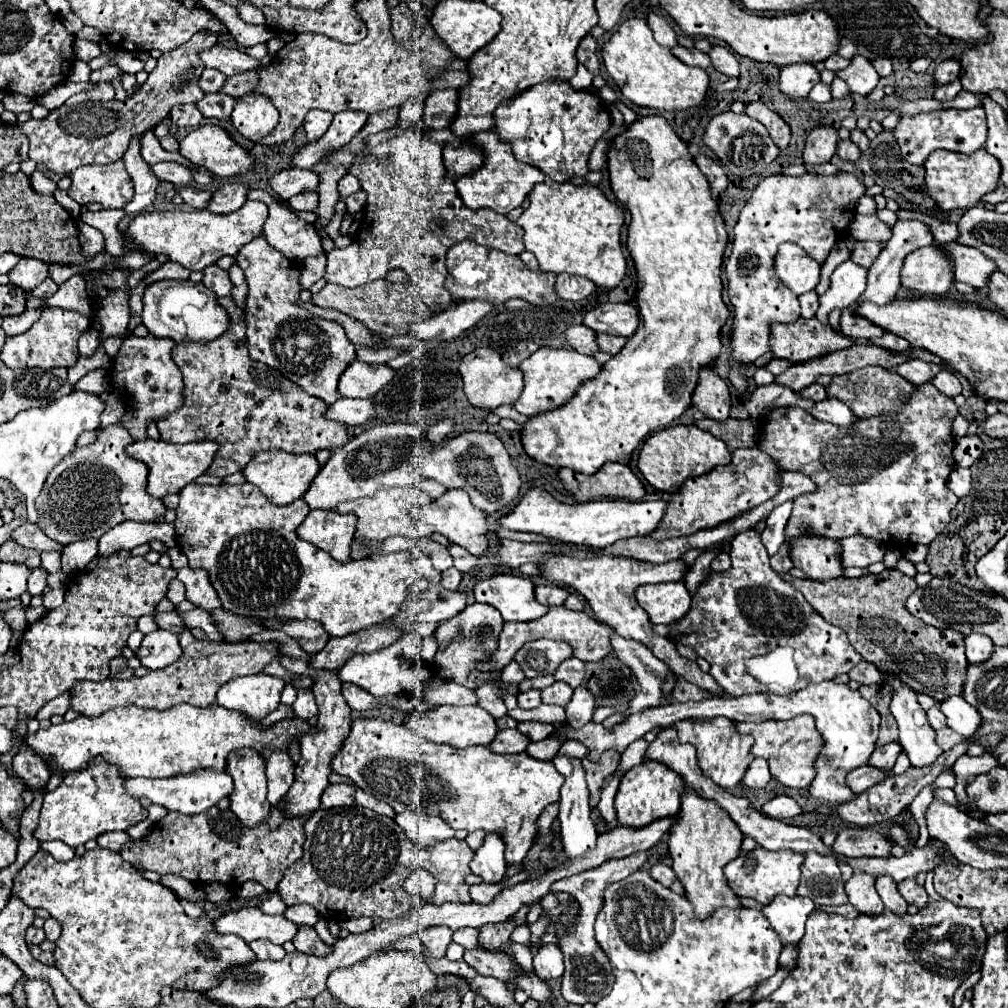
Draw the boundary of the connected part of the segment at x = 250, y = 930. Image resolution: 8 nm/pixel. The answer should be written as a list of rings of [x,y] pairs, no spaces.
[[[257,907],[229,911],[213,921],[213,929],[219,935],[239,935],[247,943],[255,939],[267,939],[277,945],[291,941],[297,933],[297,925],[293,921],[285,919],[283,915],[265,915]]]

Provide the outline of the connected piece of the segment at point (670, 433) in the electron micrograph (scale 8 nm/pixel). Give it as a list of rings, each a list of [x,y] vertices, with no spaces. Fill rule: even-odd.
[[[675,425],[663,431],[657,431],[651,435],[641,453],[639,453],[639,471],[641,475],[659,491],[673,493],[681,487],[681,483],[687,477],[699,477],[703,473],[709,473],[717,465],[727,465],[731,461],[731,453],[727,451],[727,445],[713,437],[707,431],[697,429],[695,425]]]

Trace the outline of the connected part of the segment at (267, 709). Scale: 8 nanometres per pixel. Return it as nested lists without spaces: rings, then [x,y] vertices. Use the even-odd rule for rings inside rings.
[[[265,673],[235,677],[217,691],[217,703],[259,721],[277,709],[283,687],[283,679]]]

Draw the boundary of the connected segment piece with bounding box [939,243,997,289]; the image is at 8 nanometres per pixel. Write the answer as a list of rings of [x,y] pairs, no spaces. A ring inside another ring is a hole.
[[[939,243],[943,253],[947,253],[947,257],[951,257],[951,265],[955,269],[955,281],[973,285],[975,289],[985,287],[987,285],[987,277],[997,269],[993,261],[989,261],[987,257],[983,257],[981,251],[967,247],[967,245],[947,245],[947,243]]]

